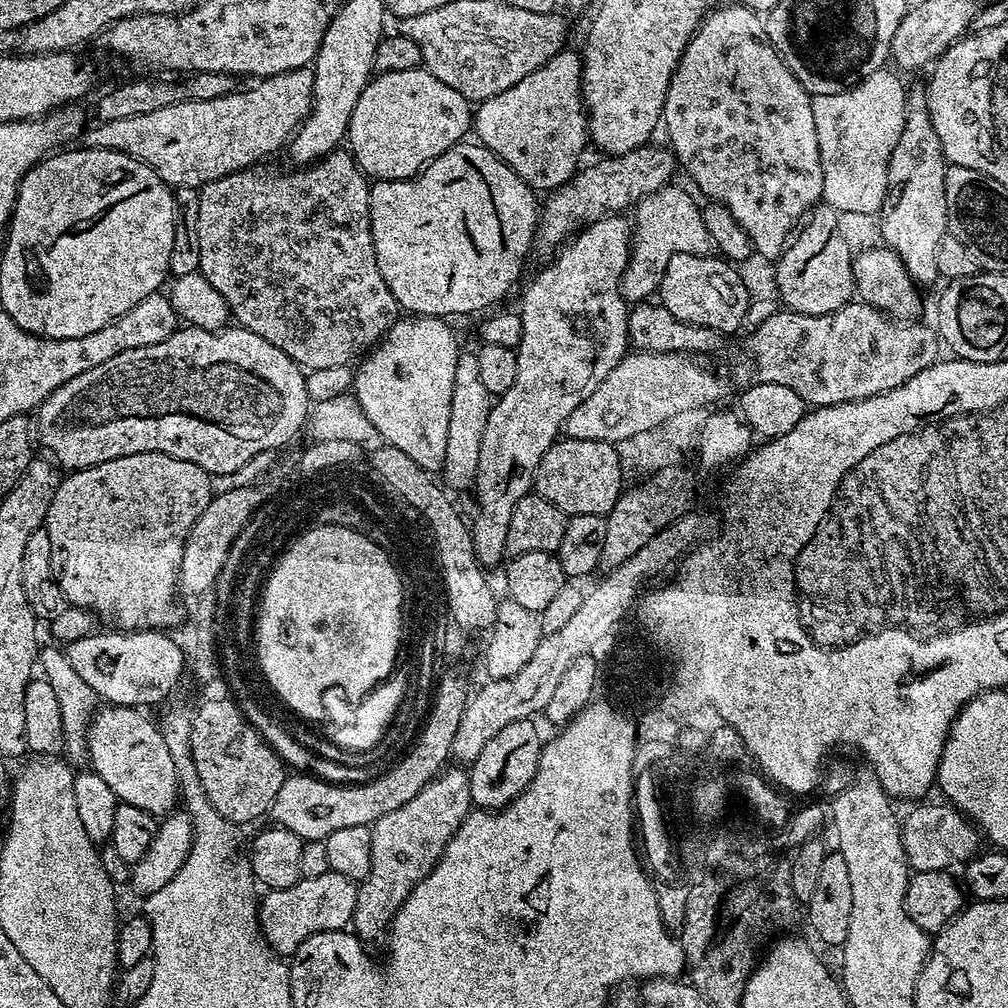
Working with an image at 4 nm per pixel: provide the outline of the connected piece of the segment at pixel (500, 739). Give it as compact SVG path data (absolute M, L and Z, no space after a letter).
M532 718L519 720L510 722L510 726L505 726L503 730L498 730L498 734L494 734L494 738L486 742L482 754L478 754L476 761L467 769L472 803L477 809L504 808L515 796L522 794L526 786L530 786L538 770L542 747L536 722Z

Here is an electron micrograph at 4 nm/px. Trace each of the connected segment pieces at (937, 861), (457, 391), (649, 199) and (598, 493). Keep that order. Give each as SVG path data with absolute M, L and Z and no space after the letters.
M920 802L915 805L916 808L908 817L903 817L902 831L900 837L904 843L904 853L908 859L908 866L912 872L925 872L926 870L934 870L935 872L949 871L953 866L963 866L977 855L982 848L982 833L964 813L953 808L947 802L939 802L940 804L924 804L928 802Z
M461 351L454 373L453 397L450 401L449 434L446 439L446 458L442 469L442 484L445 489L471 489L476 482L478 470L478 446L482 446L482 430L486 430L486 418L490 418L494 398L478 375L478 358L475 351Z
M676 187L660 188L634 205L636 224L634 220L628 265L622 281L624 298L629 302L644 302L659 293L662 274L666 274L666 265L674 254L706 256L713 251L714 245L710 230L706 230L701 205L696 205L697 197L692 197L684 188Z
M557 439L538 462L535 495L546 498L546 502L554 502L554 506L558 506L558 510L562 510L569 518L582 514L607 517L626 484L616 450L615 443L606 441Z

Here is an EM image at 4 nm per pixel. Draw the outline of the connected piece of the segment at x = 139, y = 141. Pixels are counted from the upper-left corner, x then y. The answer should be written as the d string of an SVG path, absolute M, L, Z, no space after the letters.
M311 67L290 70L282 74L266 76L255 81L253 88L237 90L222 98L209 100L183 100L151 114L138 114L138 118L118 118L114 122L101 120L93 123L83 133L82 144L86 148L101 148L111 152L121 152L146 166L150 166L173 189L201 189L205 184L226 174L240 172L244 168L259 165L263 156L285 147L292 138L292 133L304 123L312 112L314 98L314 71Z

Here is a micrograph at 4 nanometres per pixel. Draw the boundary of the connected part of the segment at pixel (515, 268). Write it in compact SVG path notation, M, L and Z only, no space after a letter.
M461 142L452 148L447 148L411 180L378 180L371 185L370 226L374 238L374 254L378 258L378 270L382 270L382 278L386 278L386 286L390 286L390 294L394 294L394 298L405 313L443 318L468 316L471 312L483 313L496 306L491 304L498 303L515 286L516 279L524 268L524 255L530 250L533 251L538 219L537 193L533 192L532 187L526 182L522 182L522 178L518 178L518 174L514 174L514 170L510 170L510 166L506 166L506 162L502 162L500 156L496 156L479 142L468 143Z

